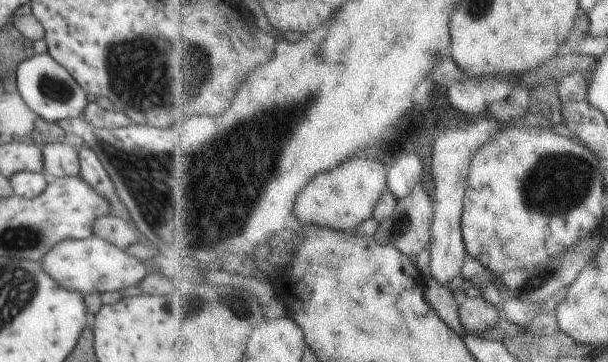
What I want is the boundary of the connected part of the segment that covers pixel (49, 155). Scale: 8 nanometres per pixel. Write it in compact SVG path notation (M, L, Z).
M46 142L42 146L43 174L48 181L54 178L69 178L80 174L78 152L65 142Z

